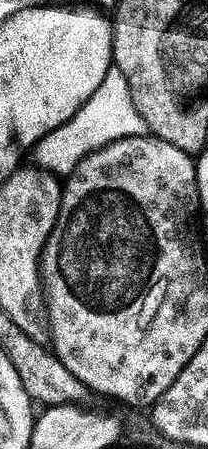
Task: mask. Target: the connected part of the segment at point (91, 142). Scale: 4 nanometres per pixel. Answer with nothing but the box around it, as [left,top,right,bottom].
[33,69,147,177]

